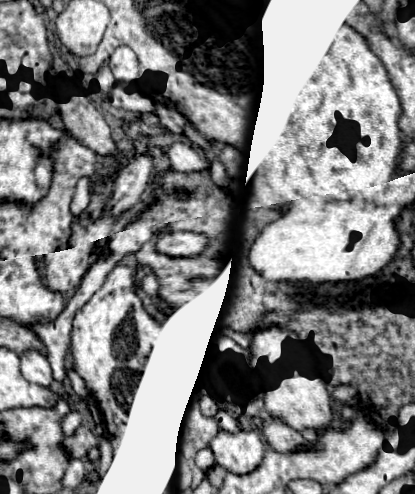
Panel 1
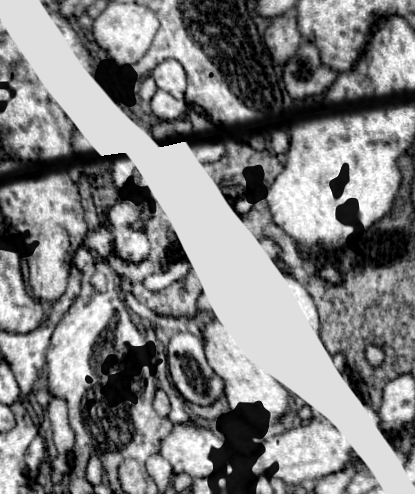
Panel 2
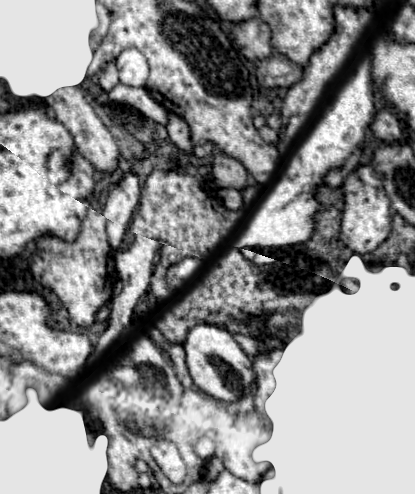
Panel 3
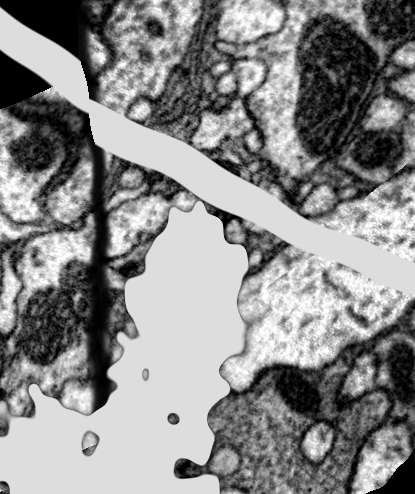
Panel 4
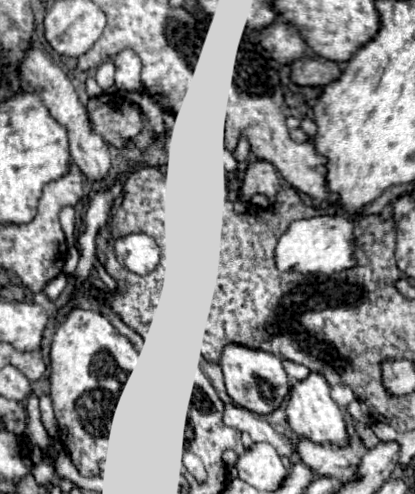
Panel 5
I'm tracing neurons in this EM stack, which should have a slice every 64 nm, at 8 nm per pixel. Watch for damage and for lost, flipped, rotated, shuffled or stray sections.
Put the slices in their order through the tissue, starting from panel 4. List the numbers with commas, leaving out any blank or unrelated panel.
4, 2, 1, 3, 5

